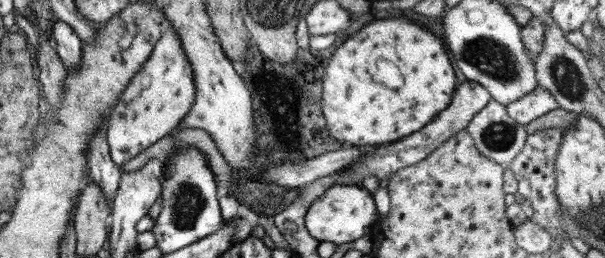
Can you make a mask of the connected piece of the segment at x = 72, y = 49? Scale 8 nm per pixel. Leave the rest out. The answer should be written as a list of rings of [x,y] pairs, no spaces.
[[[58,19],[52,21],[49,34],[56,42],[55,53],[59,56],[68,73],[73,73],[79,67],[81,40],[65,22]]]

